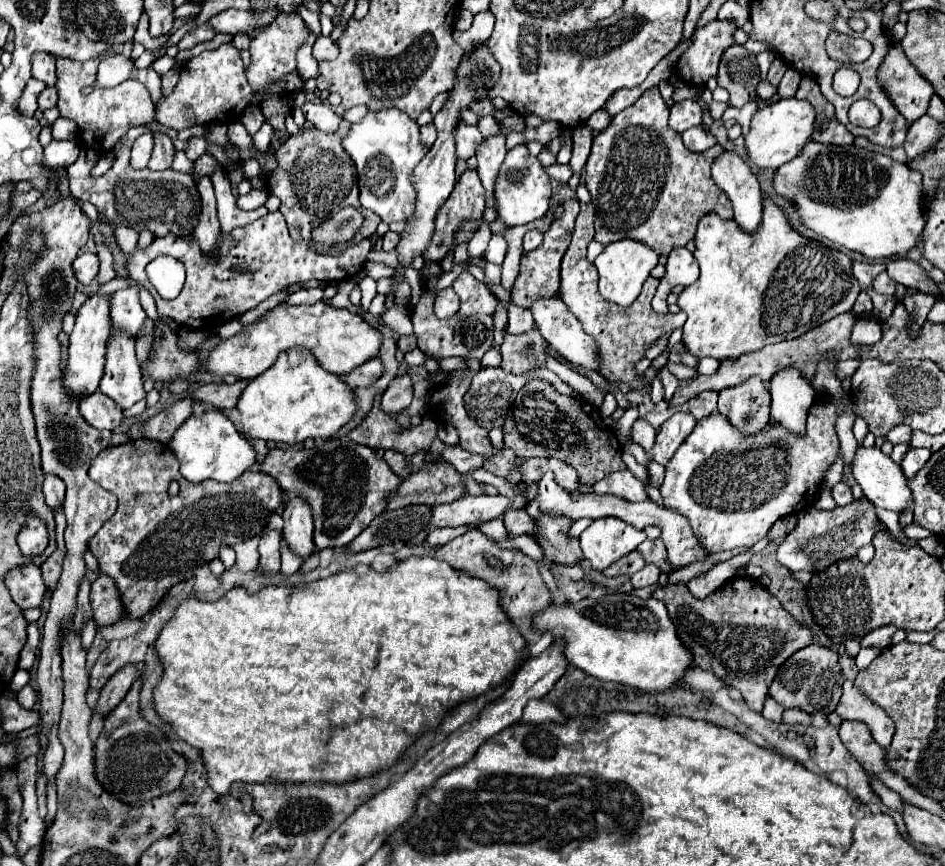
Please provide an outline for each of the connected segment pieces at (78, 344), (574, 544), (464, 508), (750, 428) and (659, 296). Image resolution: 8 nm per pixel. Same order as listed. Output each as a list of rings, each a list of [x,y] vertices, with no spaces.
[[[91,295],[77,311],[75,329],[69,337],[69,359],[67,367],[63,371],[63,383],[65,387],[75,395],[91,395],[97,391],[101,375],[103,375],[103,363],[105,363],[105,349],[107,341],[111,337],[111,315],[109,315],[109,295]]]
[[[535,501],[527,507],[527,511],[539,523],[539,531],[537,531],[539,539],[537,539],[537,543],[545,551],[547,559],[551,559],[555,563],[563,563],[563,565],[573,565],[577,559],[583,557],[583,553],[579,549],[579,541],[577,539],[571,541],[567,537],[567,531],[571,527],[569,519],[543,515]]]
[[[463,495],[451,505],[437,505],[433,509],[431,523],[435,527],[461,527],[481,525],[495,517],[503,517],[511,509],[511,499],[505,495]]]
[[[749,377],[745,383],[719,393],[719,413],[747,435],[769,423],[769,405],[769,391],[759,377]]]
[[[685,247],[673,249],[669,253],[669,261],[665,267],[667,267],[665,277],[659,281],[659,287],[653,297],[653,309],[657,313],[669,313],[667,295],[671,293],[671,289],[675,285],[691,283],[691,281],[697,281],[697,277],[699,277],[699,265],[697,265],[693,253],[687,251]]]

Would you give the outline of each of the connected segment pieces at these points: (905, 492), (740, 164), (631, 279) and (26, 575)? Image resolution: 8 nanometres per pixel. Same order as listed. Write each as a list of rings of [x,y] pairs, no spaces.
[[[859,447],[857,453],[855,453],[851,471],[853,471],[855,481],[861,485],[865,497],[869,501],[873,501],[877,507],[889,509],[889,511],[895,511],[895,513],[903,513],[903,511],[913,507],[913,495],[909,491],[909,481],[903,475],[901,465],[897,465],[889,455],[883,455],[879,447],[871,447],[871,449]]]
[[[723,151],[713,161],[713,179],[733,203],[735,221],[747,233],[761,223],[761,189],[751,167],[733,151]]]
[[[625,239],[625,241],[615,241],[607,245],[603,253],[595,259],[595,267],[599,271],[599,293],[617,305],[623,305],[623,307],[631,305],[639,297],[641,285],[649,277],[657,261],[659,261],[659,253],[651,251],[651,247],[647,247],[641,241]]]
[[[23,565],[13,569],[5,577],[5,585],[9,587],[13,601],[21,609],[41,607],[45,591],[47,591],[45,581],[41,577],[41,569],[37,565]]]

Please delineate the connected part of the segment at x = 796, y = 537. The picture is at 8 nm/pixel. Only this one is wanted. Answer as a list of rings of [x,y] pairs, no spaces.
[[[865,497],[853,499],[849,505],[835,507],[831,511],[821,511],[817,507],[809,507],[807,511],[799,513],[797,527],[783,539],[777,549],[777,561],[791,571],[811,571],[819,573],[831,567],[841,559],[857,557],[859,549],[869,545],[877,531],[885,525],[875,515],[875,505],[869,503]]]

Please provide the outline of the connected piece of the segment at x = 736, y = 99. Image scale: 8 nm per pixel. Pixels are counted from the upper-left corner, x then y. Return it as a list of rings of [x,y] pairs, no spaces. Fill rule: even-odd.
[[[731,45],[729,51],[723,53],[719,63],[717,81],[723,89],[729,91],[731,107],[743,107],[749,101],[757,101],[759,109],[767,107],[769,101],[757,97],[755,89],[761,83],[759,65],[753,53],[747,53],[741,45]]]

